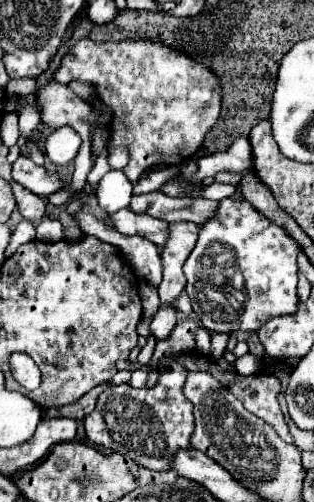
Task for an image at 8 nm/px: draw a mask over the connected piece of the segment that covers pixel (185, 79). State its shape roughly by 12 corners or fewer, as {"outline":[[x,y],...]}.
{"outline":[[81,39],[55,79],[87,81],[125,123],[123,173],[195,155],[215,75],[159,43]]}

